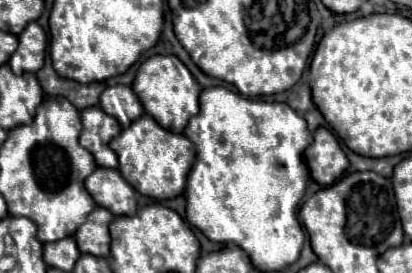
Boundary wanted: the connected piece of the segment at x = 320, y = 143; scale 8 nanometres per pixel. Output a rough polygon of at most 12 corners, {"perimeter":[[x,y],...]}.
{"perimeter":[[315,131],[303,155],[311,177],[335,183],[349,165],[337,139]]}

